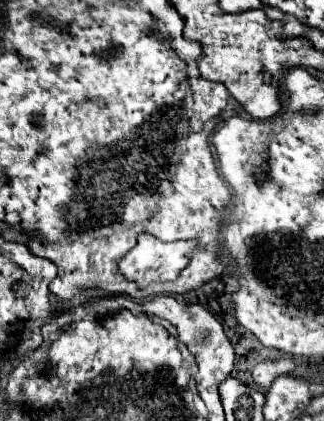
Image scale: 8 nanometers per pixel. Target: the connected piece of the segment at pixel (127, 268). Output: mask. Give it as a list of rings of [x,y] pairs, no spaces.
[[[139,235],[139,243],[121,259],[119,271],[137,281],[139,287],[151,281],[175,281],[187,265],[193,247],[193,241],[163,243],[153,235]]]

